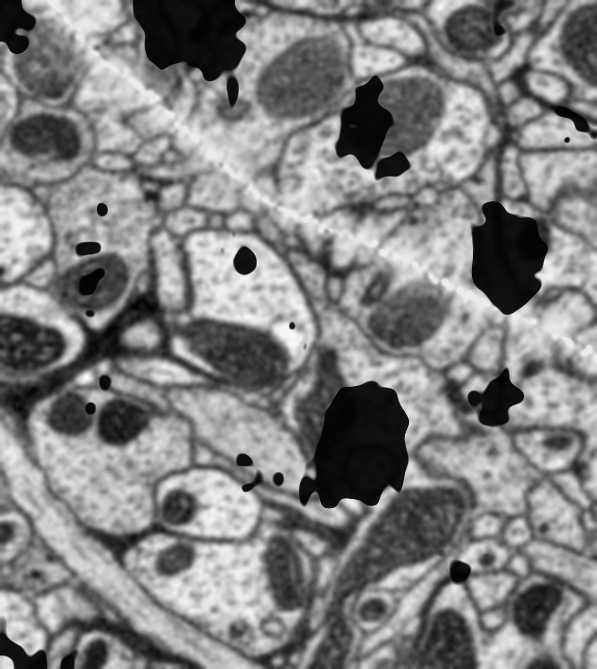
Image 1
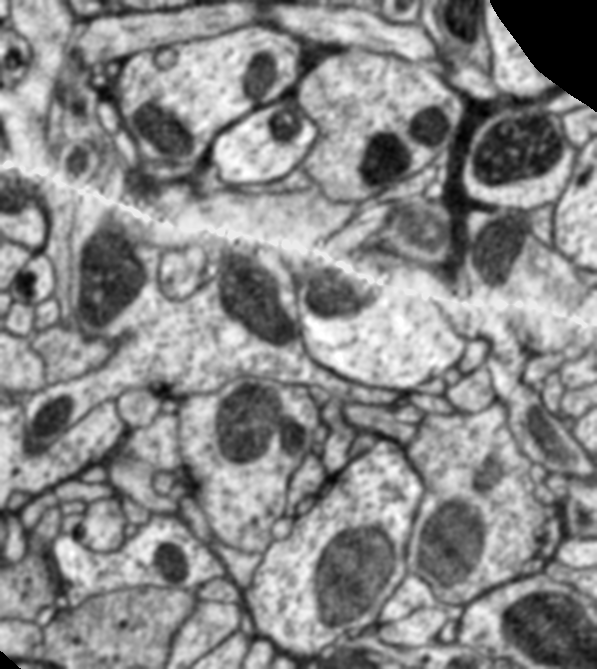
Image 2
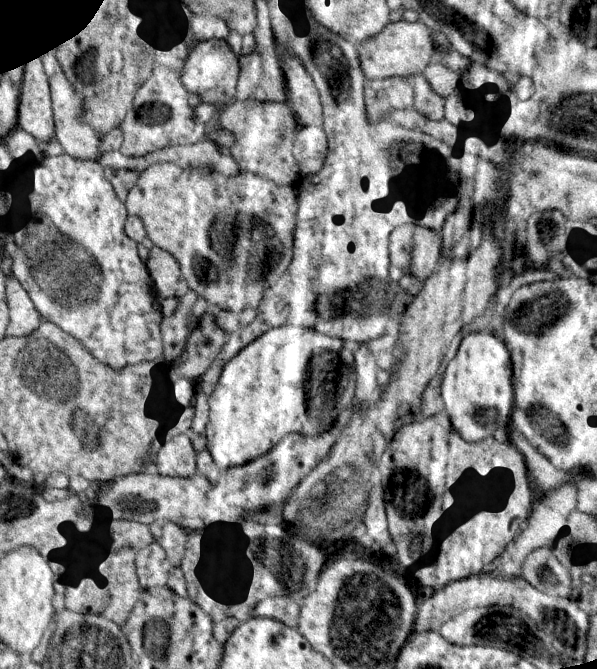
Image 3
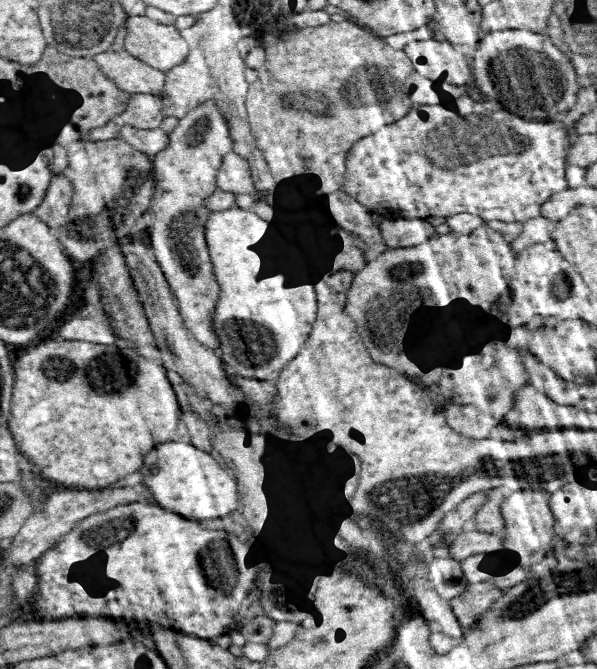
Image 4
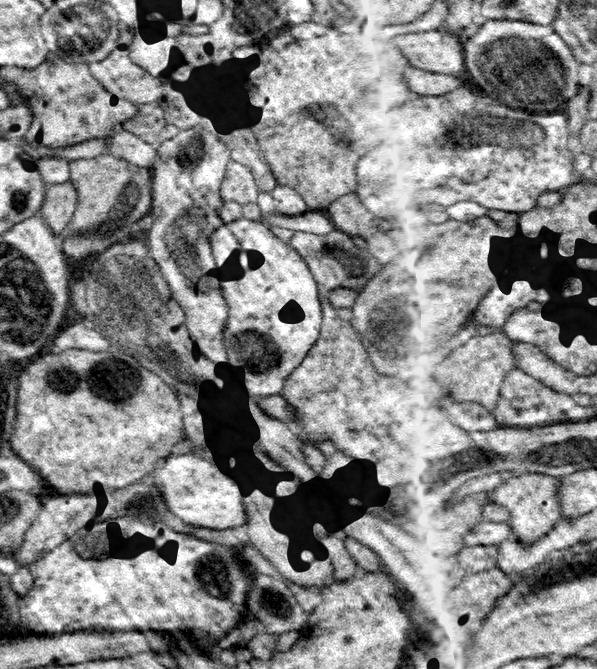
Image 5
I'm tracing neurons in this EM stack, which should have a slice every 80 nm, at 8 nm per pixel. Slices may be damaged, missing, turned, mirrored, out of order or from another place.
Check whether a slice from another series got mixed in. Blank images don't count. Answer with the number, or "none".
none

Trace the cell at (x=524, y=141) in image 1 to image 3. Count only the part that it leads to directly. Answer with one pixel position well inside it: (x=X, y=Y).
(x=35, y=113)

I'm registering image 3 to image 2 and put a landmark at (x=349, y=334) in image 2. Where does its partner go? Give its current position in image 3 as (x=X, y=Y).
(x=283, y=373)

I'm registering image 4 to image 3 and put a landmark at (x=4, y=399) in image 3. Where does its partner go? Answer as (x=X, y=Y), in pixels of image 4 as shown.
(x=354, y=38)

